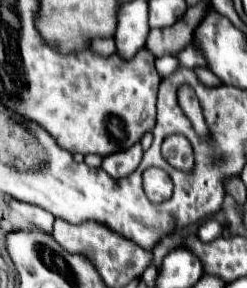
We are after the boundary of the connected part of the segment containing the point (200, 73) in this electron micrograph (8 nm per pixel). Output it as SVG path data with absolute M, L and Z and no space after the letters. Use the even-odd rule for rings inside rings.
M196 67L194 71L201 83L206 86L219 86L222 82L213 74L208 68L205 67Z

